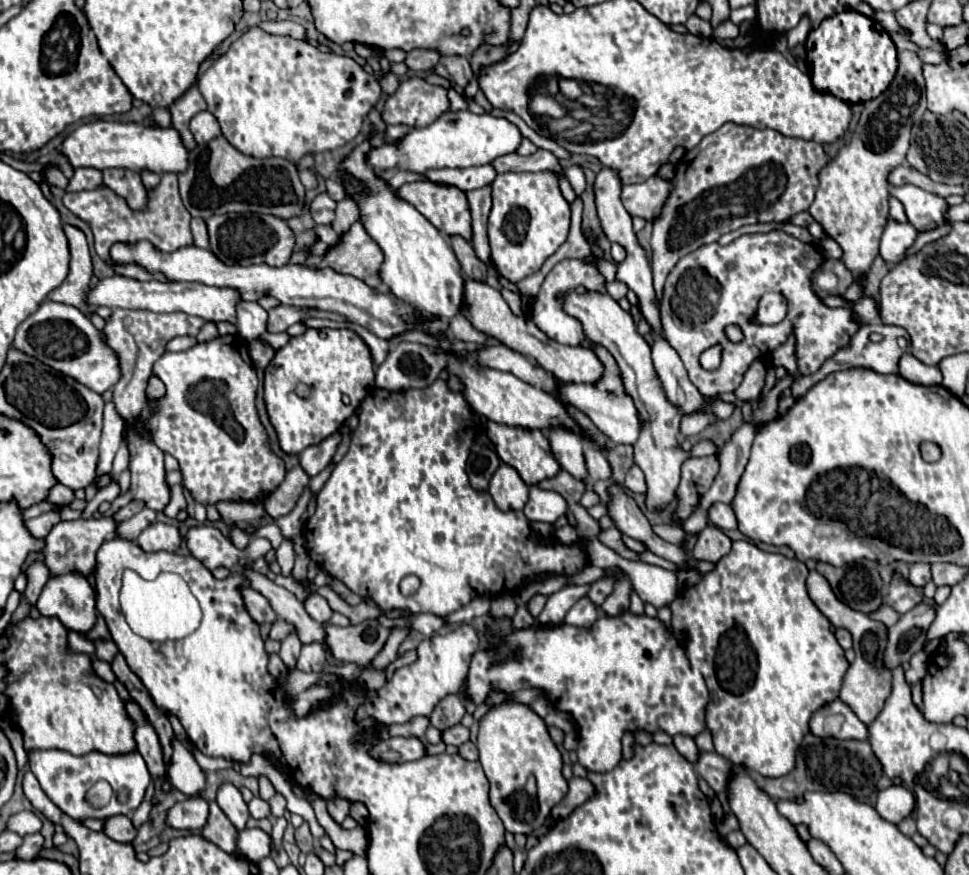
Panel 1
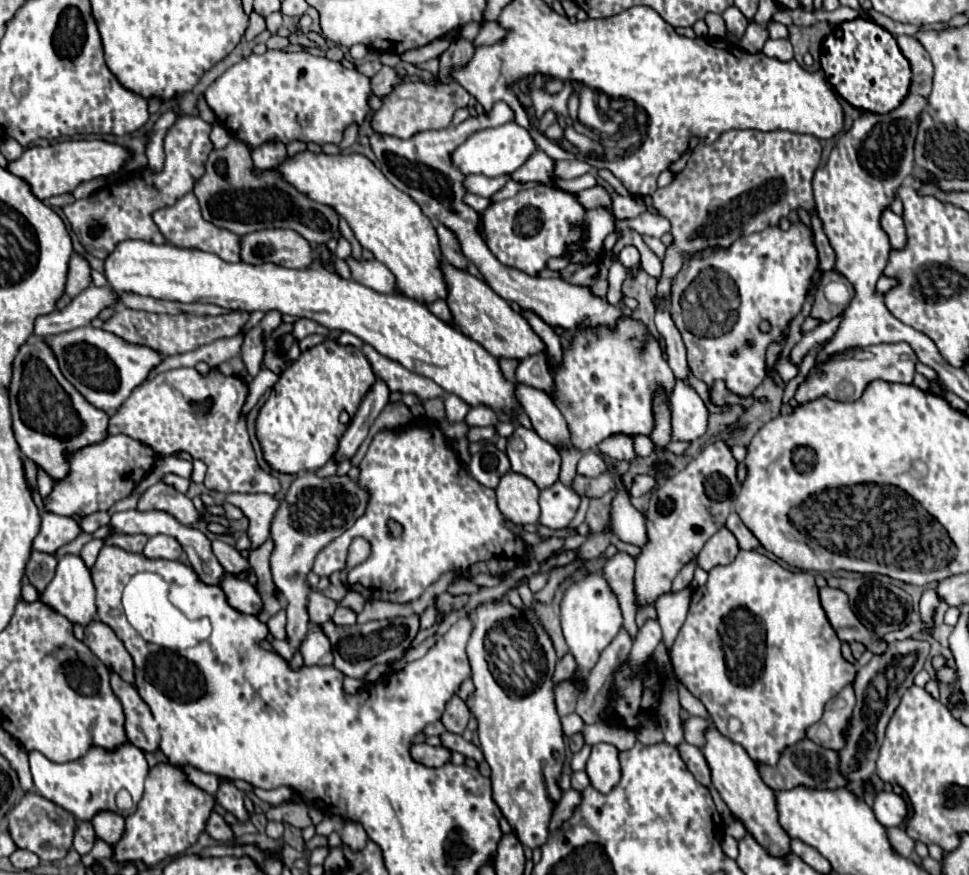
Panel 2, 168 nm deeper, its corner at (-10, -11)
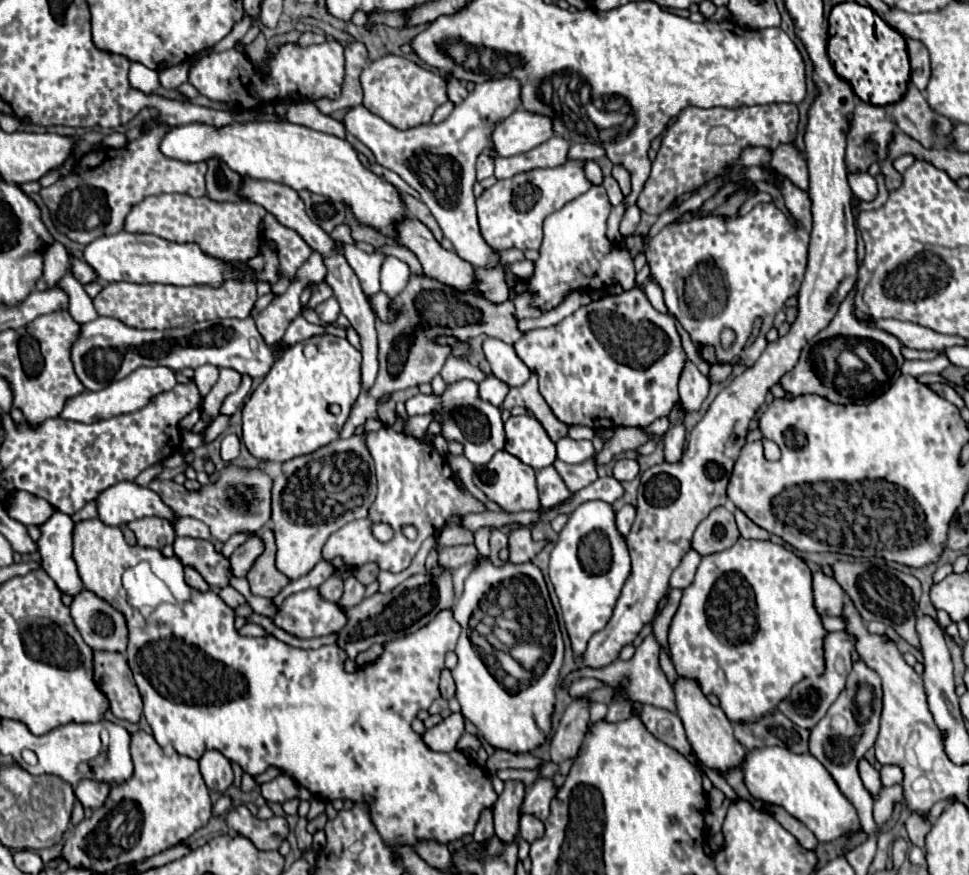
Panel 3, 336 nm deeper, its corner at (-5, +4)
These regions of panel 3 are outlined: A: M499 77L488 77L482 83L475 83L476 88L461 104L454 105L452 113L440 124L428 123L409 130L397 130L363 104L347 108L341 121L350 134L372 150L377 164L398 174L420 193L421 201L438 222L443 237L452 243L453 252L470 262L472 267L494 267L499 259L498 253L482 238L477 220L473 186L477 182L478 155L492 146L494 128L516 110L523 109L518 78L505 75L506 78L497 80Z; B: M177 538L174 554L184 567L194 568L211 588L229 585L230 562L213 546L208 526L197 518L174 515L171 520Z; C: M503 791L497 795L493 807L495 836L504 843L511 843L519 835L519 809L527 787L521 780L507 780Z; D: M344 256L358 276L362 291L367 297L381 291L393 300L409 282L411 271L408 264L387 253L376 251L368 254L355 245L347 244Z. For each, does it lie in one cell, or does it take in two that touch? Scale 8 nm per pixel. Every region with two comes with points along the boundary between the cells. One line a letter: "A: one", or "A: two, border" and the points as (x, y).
A: one
B: two, border (177, 537), (191, 536), (211, 540)
C: one
D: two, border (387, 255), (382, 261), (378, 277), (381, 290)

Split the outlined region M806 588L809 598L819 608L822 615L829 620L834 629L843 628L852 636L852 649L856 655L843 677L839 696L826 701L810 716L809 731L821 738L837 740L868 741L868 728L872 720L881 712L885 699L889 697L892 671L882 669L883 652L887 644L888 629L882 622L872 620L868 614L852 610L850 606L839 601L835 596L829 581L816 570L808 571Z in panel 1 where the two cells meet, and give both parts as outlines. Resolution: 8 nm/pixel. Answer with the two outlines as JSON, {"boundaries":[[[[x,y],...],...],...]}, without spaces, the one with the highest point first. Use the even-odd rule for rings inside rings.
{"boundaries":[[[[815,569],[811,572],[808,571],[806,588],[809,598],[813,600],[822,615],[829,620],[832,627],[834,629],[843,628],[849,631],[852,636],[852,649],[856,658],[849,665],[849,669],[843,677],[838,697],[840,700],[845,701],[845,704],[848,704],[853,712],[857,713],[857,717],[861,722],[870,725],[870,722],[875,720],[877,714],[881,712],[885,699],[889,697],[891,688],[892,671],[881,668],[883,652],[887,644],[888,629],[882,622],[872,620],[868,614],[852,610],[850,606],[839,601],[829,581],[822,574],[816,572]]],[[[839,697],[826,701],[810,716],[809,731],[821,738],[868,741],[867,725]]]]}

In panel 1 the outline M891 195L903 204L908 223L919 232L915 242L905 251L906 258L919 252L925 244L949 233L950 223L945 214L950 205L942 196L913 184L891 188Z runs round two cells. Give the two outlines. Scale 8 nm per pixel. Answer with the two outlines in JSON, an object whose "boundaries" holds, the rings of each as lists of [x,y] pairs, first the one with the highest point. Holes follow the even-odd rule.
{"boundaries":[[[[913,184],[891,188],[891,195],[903,204],[908,223],[919,233],[948,223],[945,214],[950,205],[942,196],[926,192]]],[[[948,222],[939,228],[932,229],[932,231],[919,233],[912,246],[910,248],[907,248],[905,251],[905,257],[907,258],[908,256],[912,256],[912,254],[919,252],[919,250],[921,250],[925,244],[928,244],[934,240],[938,240],[940,237],[943,237],[943,235],[947,235],[949,231],[950,223]]]]}

